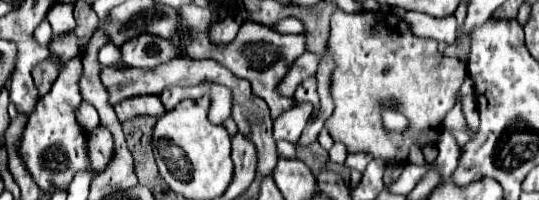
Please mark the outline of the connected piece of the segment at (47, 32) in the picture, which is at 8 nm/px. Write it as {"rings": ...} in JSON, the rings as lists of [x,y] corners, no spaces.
{"rings":[[[44,19],[40,25],[38,25],[38,29],[34,31],[34,37],[36,37],[36,41],[40,43],[40,45],[48,45],[50,43],[50,37],[52,37],[52,29],[50,29],[50,23]]]}

